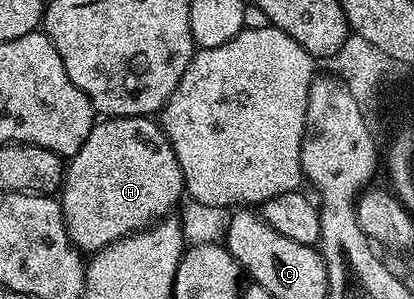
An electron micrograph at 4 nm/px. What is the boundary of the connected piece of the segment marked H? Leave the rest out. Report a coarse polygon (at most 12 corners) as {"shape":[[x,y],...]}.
{"shape":[[156,119],[94,123],[59,189],[83,254],[183,200]]}

